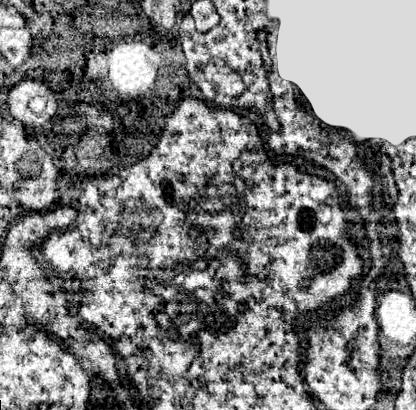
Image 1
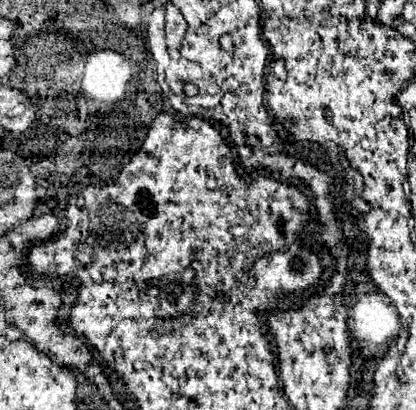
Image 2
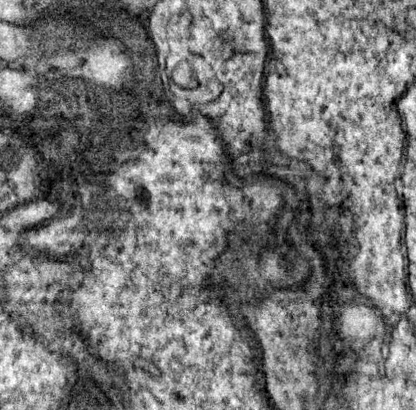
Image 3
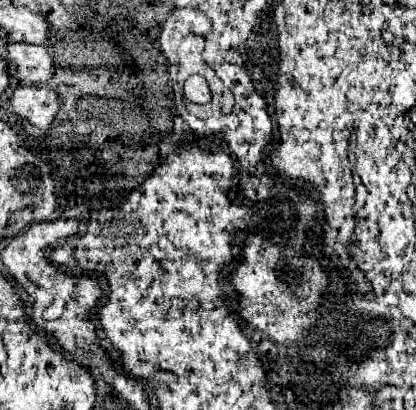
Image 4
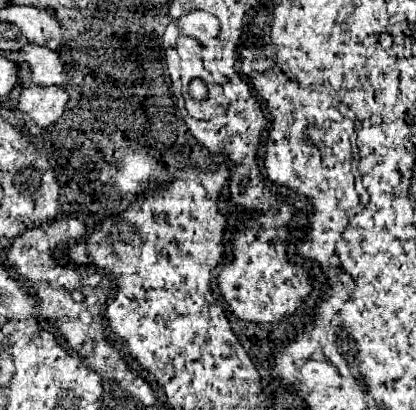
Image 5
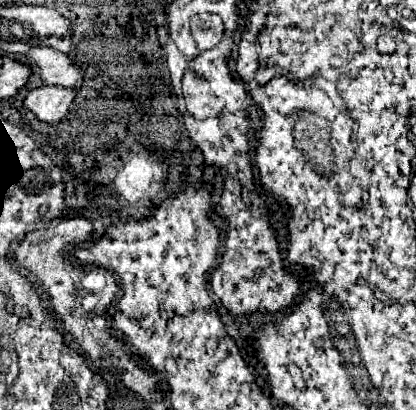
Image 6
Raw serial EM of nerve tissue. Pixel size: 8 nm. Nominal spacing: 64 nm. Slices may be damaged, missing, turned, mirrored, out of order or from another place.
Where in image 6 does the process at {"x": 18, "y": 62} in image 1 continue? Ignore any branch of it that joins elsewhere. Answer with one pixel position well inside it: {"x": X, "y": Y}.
{"x": 56, "y": 69}

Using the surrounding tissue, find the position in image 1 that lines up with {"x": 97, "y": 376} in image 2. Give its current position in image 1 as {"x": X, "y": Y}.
{"x": 118, "y": 369}

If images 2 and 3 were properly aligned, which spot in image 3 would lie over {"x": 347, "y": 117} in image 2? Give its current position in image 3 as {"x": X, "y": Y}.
{"x": 345, "y": 119}

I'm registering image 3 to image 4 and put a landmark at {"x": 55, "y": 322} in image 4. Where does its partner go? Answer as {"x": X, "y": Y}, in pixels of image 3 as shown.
{"x": 37, "y": 304}

